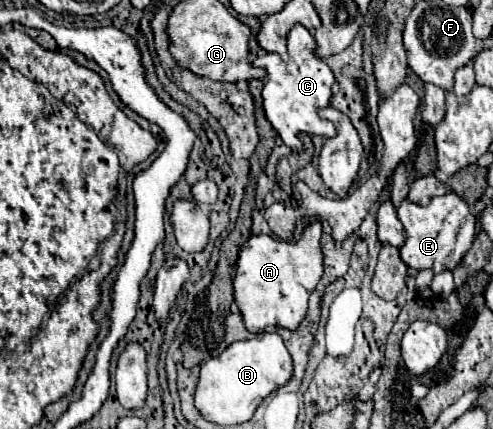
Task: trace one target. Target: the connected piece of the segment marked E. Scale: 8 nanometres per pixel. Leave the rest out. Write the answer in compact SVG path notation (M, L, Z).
M445 193L443 197L433 197L429 205L417 205L405 199L397 209L397 217L405 229L405 245L399 249L401 259L413 269L433 269L435 273L443 269L453 269L461 257L473 245L475 217L469 205L455 193Z

